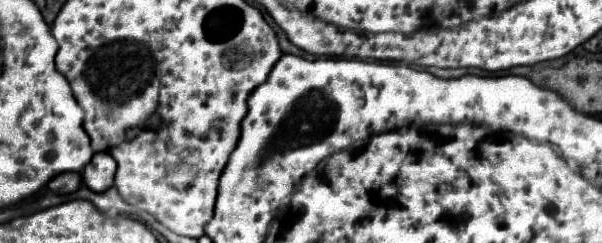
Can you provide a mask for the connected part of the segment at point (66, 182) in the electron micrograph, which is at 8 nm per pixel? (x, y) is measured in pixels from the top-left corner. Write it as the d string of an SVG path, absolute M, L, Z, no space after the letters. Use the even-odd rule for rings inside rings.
M63 172L61 176L55 176L49 182L49 188L55 194L71 194L79 188L79 184L81 184L81 176L77 172Z

